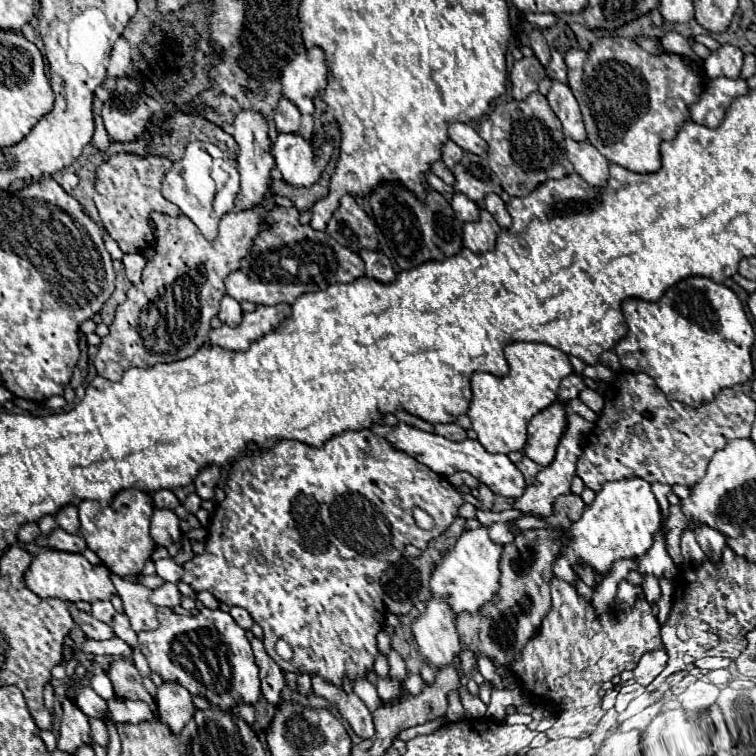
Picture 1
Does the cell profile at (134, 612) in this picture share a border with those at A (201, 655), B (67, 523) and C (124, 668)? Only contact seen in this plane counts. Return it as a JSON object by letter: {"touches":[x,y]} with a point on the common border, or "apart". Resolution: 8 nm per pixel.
{"A":{"touches":[156,619]},"B":"apart","C":"apart"}

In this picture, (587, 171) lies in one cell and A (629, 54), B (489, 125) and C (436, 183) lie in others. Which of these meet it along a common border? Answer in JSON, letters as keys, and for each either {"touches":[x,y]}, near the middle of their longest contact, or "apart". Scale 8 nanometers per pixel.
{"A":{"touches":[599,151]},"B":{"touches":[566,155]},"C":"apart"}

